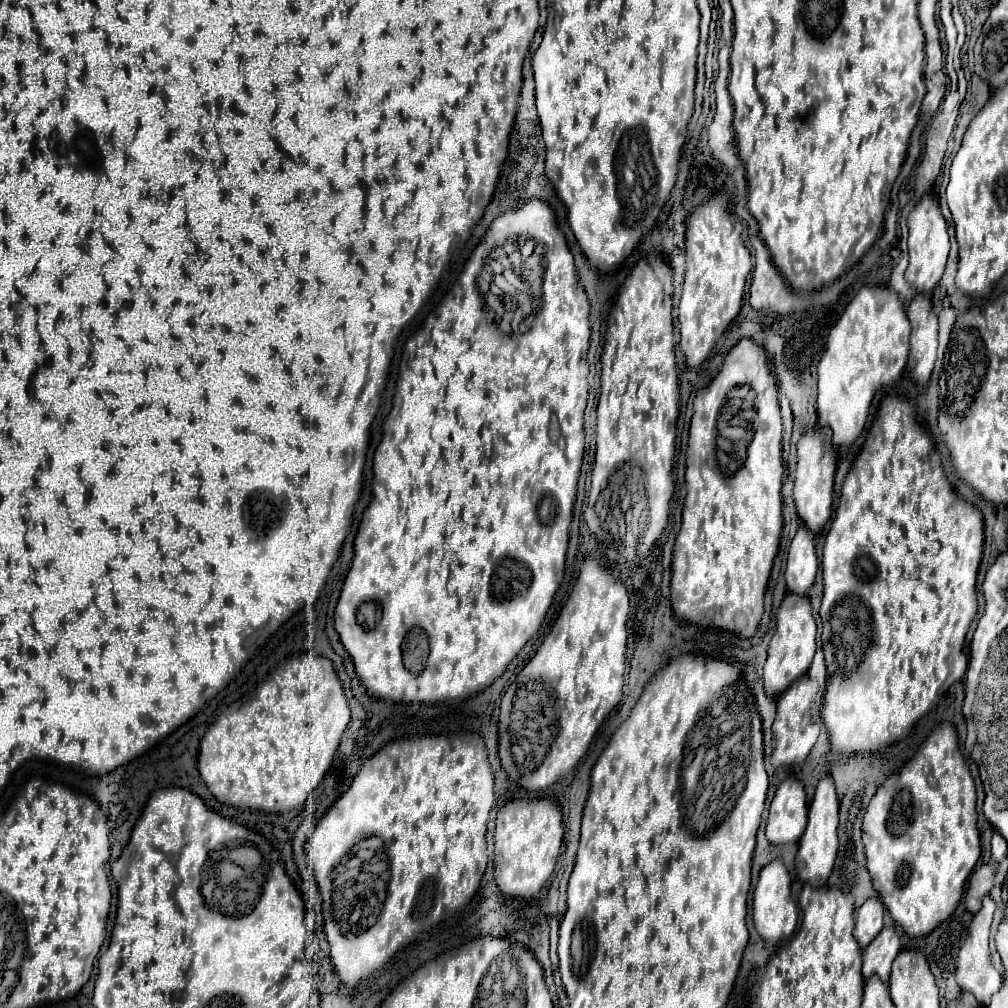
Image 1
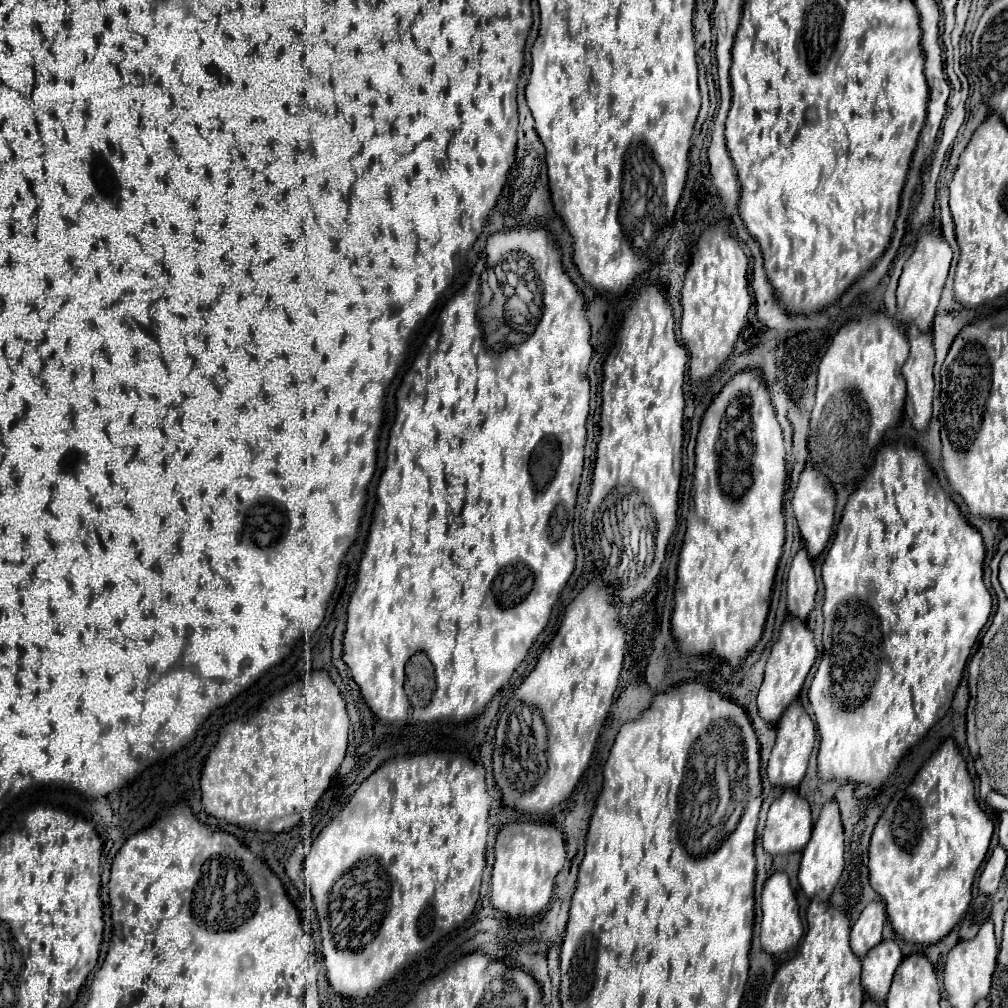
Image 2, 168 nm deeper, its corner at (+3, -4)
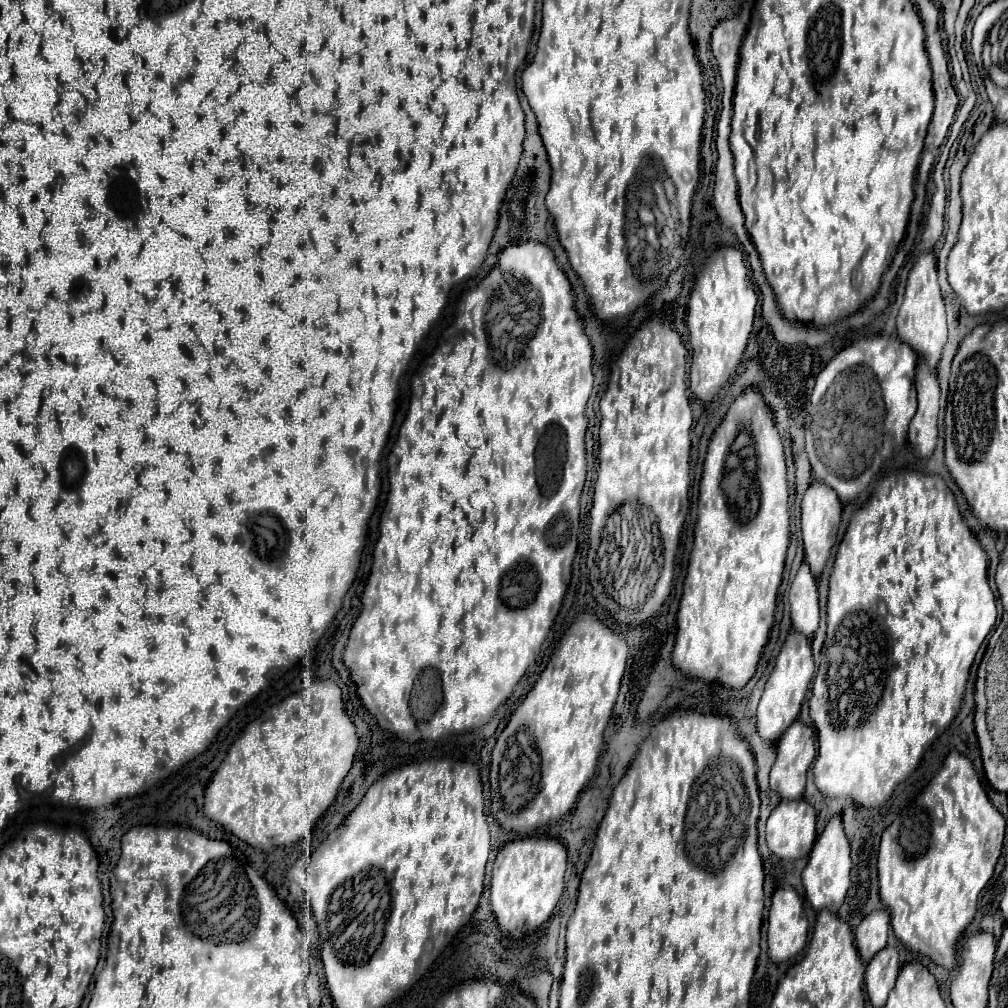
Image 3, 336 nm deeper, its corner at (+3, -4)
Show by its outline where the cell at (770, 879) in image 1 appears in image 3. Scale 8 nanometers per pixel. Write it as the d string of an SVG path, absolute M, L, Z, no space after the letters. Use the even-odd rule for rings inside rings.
M780 886L772 894L768 916L768 956L772 962L784 962L800 954L808 938L808 920L802 900L792 886Z

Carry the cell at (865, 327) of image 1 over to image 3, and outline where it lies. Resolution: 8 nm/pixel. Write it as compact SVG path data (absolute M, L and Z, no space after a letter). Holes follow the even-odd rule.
M860 338L840 350L828 366L818 374L816 386L812 390L808 414L810 414L810 430L814 444L806 444L806 452L812 464L812 472L818 480L832 486L842 502L848 502L856 498L878 474L882 462L892 456L894 444L896 448L902 446L908 424L916 412L914 402L914 368L916 368L916 352L908 348L898 338ZM836 382L838 386L846 388L842 394L836 394Z

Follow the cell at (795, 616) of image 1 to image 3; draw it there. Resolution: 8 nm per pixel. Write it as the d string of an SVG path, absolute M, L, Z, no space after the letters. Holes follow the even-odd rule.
M790 630L790 634L776 658L774 670L772 670L770 678L766 680L764 694L758 704L756 728L764 740L776 742L780 738L780 734L784 732L784 728L788 728L788 724L792 724L798 718L800 706L808 692L808 684L810 684L812 676L814 676L814 660L812 660L812 652L810 652L810 640L802 632Z

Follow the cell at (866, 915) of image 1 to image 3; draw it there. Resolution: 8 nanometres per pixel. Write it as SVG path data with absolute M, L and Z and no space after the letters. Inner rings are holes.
M880 908L870 912L854 930L856 948L864 962L868 962L876 952L880 952L886 946L888 924L890 924L890 914L886 908Z

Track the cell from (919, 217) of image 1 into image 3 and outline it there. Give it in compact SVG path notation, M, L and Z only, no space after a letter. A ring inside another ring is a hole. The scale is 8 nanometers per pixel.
M924 252L916 258L912 270L908 272L906 280L906 292L904 292L904 302L900 306L898 318L896 318L896 330L898 338L904 340L914 348L914 352L926 362L936 368L940 360L940 352L946 340L946 310L938 286L938 270L936 270L936 256L932 252Z

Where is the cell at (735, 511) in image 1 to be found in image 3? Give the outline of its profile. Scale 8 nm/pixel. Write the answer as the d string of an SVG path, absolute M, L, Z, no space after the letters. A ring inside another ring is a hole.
M746 388L730 404L724 420L714 430L704 460L698 498L698 520L694 528L694 548L690 552L684 594L676 616L678 632L676 646L672 652L672 662L682 674L702 678L706 682L718 680L720 684L730 688L742 688L752 678L774 622L776 592L782 580L786 550L790 544L788 518L790 516L784 444L780 432L776 430L774 414L764 402L760 390Z

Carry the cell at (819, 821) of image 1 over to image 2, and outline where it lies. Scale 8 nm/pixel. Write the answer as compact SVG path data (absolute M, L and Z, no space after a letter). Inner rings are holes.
M832 800L832 802L824 804L820 818L814 824L812 838L802 852L798 880L808 898L818 898L820 902L828 902L842 876L842 870L844 870L844 828L842 828L838 804Z

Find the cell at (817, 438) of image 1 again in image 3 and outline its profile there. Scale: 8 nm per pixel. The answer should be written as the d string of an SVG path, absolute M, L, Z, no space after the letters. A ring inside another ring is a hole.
M812 480L808 490L804 492L804 498L802 498L800 526L802 526L802 536L804 536L806 562L812 568L814 576L822 574L824 564L826 564L826 560L830 556L830 550L832 550L832 546L836 542L838 528L840 528L840 514L842 514L842 504L840 504L838 494L830 486L824 486L824 482Z

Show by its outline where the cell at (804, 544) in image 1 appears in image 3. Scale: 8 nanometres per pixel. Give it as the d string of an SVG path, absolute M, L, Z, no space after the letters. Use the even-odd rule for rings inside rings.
M802 562L792 588L790 588L790 616L792 626L812 638L812 634L818 628L820 614L818 614L818 592L816 592L816 580L810 574L810 568L806 562Z

